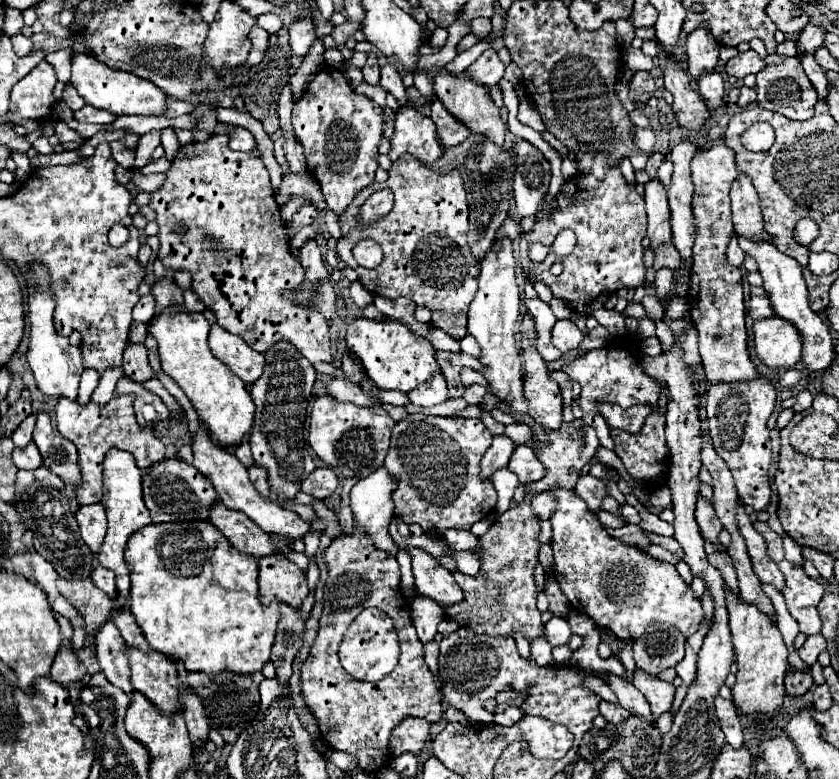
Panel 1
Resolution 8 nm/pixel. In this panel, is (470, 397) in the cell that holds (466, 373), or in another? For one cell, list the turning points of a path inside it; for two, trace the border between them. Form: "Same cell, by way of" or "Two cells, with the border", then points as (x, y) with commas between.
Two cells, with the border (465, 388), (470, 387), (474, 384), (479, 384), (480, 386), (483, 386), (483, 388), (486, 388), (487, 392)

